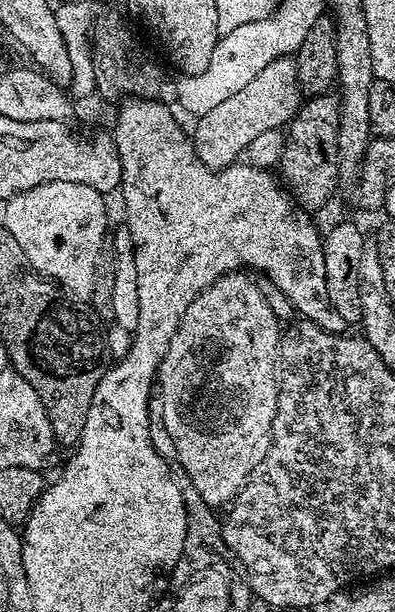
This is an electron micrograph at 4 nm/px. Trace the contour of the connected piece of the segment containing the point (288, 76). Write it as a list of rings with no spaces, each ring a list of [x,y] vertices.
[[[290,56],[273,59],[273,63],[263,68],[248,85],[241,87],[241,91],[229,95],[229,99],[217,103],[217,107],[210,111],[198,114],[195,133],[193,129],[195,153],[210,169],[234,165],[257,135],[290,125],[304,100],[305,93],[299,84],[294,60]]]

